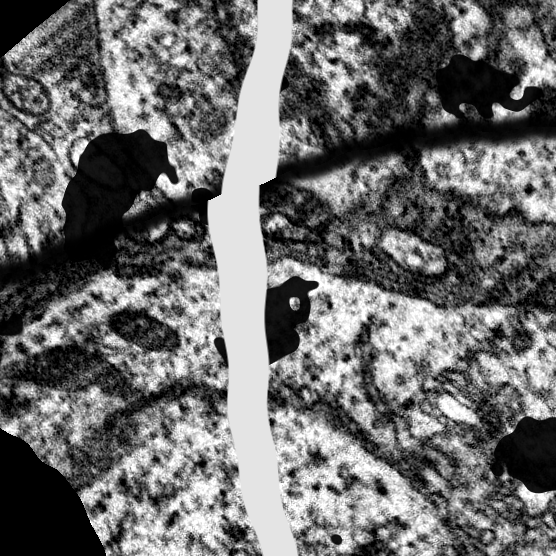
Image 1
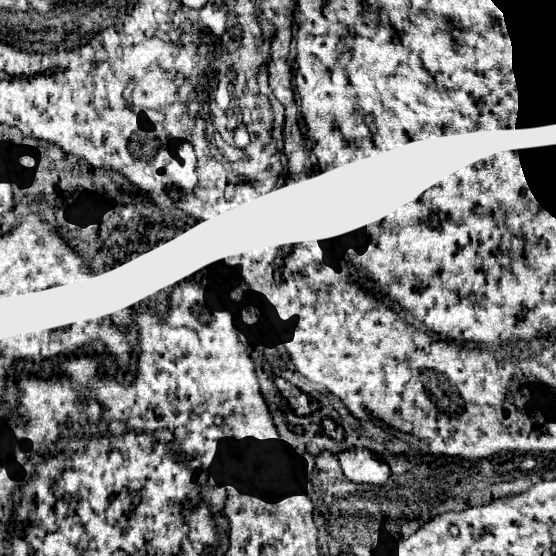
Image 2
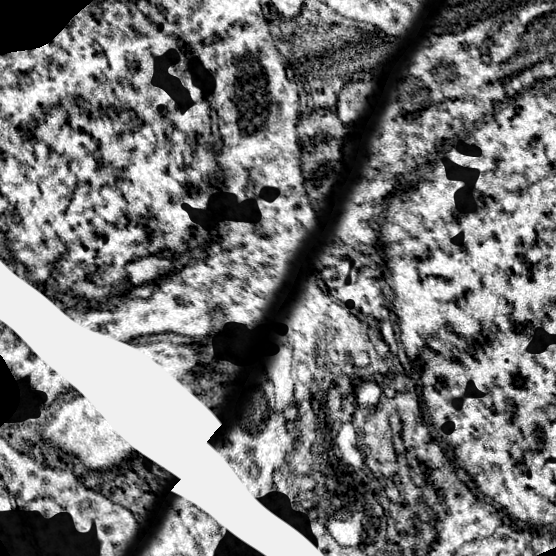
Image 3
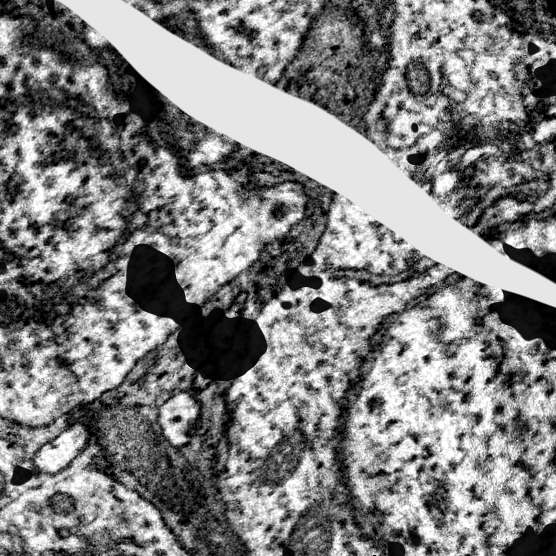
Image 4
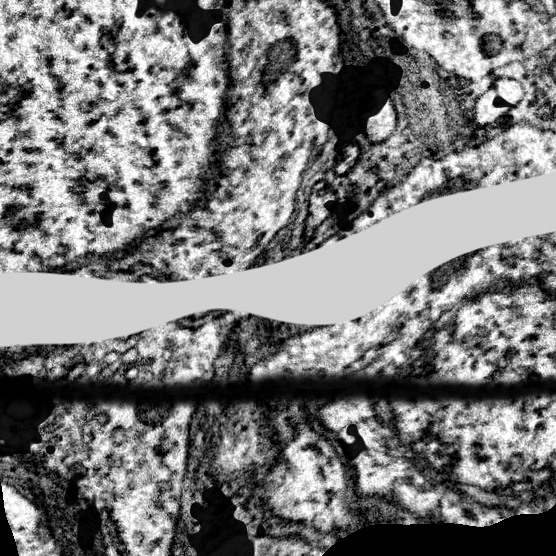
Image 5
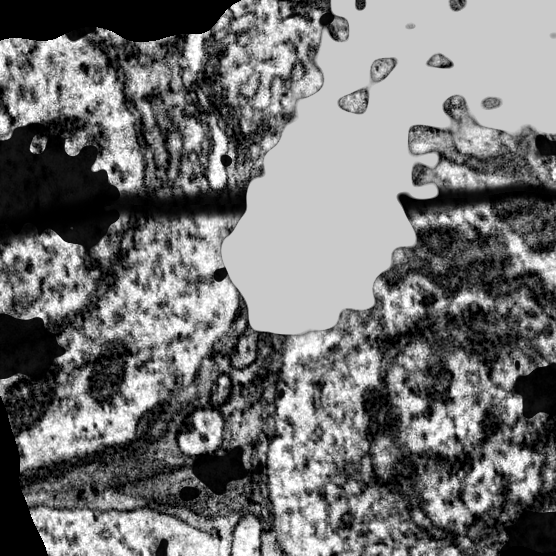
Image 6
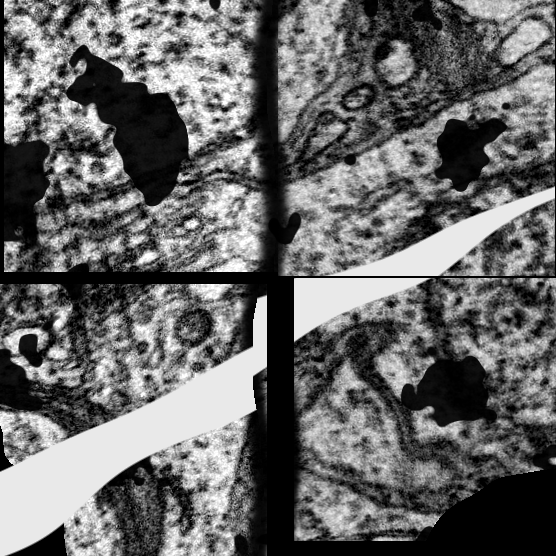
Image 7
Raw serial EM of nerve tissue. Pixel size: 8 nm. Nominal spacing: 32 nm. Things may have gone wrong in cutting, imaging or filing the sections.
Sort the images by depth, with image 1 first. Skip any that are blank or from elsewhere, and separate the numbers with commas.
1, 6, 4, 2, 7, 5, 3

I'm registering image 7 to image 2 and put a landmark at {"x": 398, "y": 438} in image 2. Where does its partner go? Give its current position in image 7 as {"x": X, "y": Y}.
{"x": 345, "y": 37}

